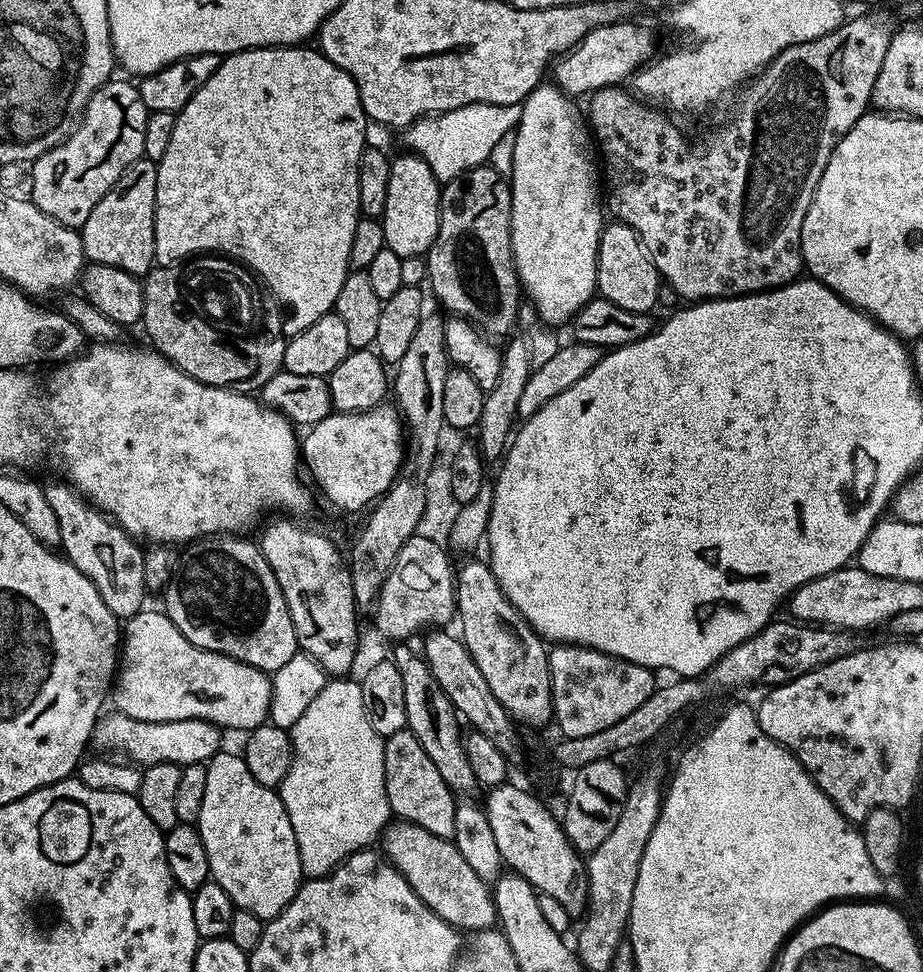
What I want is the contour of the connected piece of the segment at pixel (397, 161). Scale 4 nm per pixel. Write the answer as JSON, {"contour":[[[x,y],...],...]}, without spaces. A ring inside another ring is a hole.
{"contour":[[[403,154],[392,160],[390,186],[386,190],[386,210],[382,217],[384,243],[402,258],[421,256],[432,247],[440,225],[441,181],[420,156]]]}

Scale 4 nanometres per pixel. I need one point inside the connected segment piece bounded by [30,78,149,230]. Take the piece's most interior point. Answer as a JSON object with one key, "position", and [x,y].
{"position":[68,181]}

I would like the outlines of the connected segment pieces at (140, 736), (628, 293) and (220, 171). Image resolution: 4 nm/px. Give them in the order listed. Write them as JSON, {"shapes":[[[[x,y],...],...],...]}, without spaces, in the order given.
{"shapes":[[[[105,711],[97,720],[92,730],[91,743],[97,744],[104,754],[125,752],[129,756],[125,756],[129,761],[140,766],[160,764],[163,760],[169,760],[170,763],[181,766],[199,764],[215,756],[221,747],[219,731],[212,730],[209,736],[204,736],[210,731],[210,725],[206,720],[167,720],[163,724],[162,722],[142,722],[130,718],[125,712],[111,711]]],[[[605,223],[596,255],[596,287],[599,295],[614,302],[614,306],[622,306],[622,310],[651,313],[657,307],[661,283],[660,271],[642,246],[638,234],[625,224]]],[[[273,46],[270,48],[248,48],[245,52],[234,52],[221,59],[218,70],[210,74],[206,86],[186,102],[182,111],[176,113],[174,135],[170,137],[170,146],[166,146],[166,154],[156,165],[158,186],[156,187],[156,213],[154,214],[154,250],[156,264],[170,264],[180,259],[183,252],[192,252],[192,248],[228,248],[228,252],[236,252],[236,256],[244,256],[244,260],[252,260],[272,284],[276,284],[276,292],[280,296],[288,296],[292,304],[296,304],[296,316],[292,316],[292,324],[283,329],[285,337],[296,336],[306,326],[318,322],[326,313],[336,307],[338,290],[342,290],[342,282],[347,278],[349,256],[354,240],[357,222],[361,217],[358,202],[358,162],[364,153],[366,128],[370,126],[357,84],[346,70],[334,66],[324,57],[323,52],[308,46]]]]}

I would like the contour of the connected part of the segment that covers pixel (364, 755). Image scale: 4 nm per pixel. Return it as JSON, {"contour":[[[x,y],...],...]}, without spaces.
{"contour":[[[329,679],[318,698],[306,706],[306,714],[302,714],[290,730],[292,765],[284,781],[278,785],[280,800],[286,806],[286,814],[290,814],[290,826],[294,826],[302,870],[308,878],[326,876],[343,860],[365,851],[371,845],[368,843],[374,838],[376,840],[390,823],[384,769],[385,737],[370,726],[370,718],[362,702],[362,690],[355,679],[350,679]]]}

